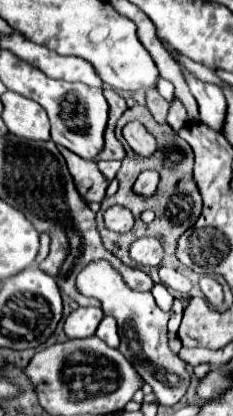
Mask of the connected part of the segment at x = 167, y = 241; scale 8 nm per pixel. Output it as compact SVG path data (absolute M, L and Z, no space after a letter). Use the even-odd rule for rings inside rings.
M145 106L127 108L127 110L123 112L123 116L119 118L119 124L117 124L117 138L121 140L121 144L125 142L125 140L121 138L121 124L125 124L125 122L129 122L129 120L139 120L139 122L145 124L145 128L147 128L147 130L155 136L155 140L157 140L157 150L155 150L153 156L141 158L141 156L137 156L131 148L125 148L125 150L127 150L127 156L123 158L121 170L117 172L119 190L117 190L115 196L105 198L103 204L101 204L101 210L97 212L97 228L99 228L99 234L101 234L103 246L105 246L111 254L119 256L119 260L123 260L123 264L129 262L129 252L127 252L129 246L131 246L135 240L145 238L145 236L155 236L155 238L163 244L167 256L173 256L179 236L181 236L187 228L191 228L191 226L197 222L199 214L201 214L201 196L199 196L197 184L193 182L193 176L191 176L191 170L193 170L193 150L191 150L191 146L189 146L187 142L183 142L183 140L179 138L179 134L177 134L169 124L159 124L159 122L155 122ZM145 168L153 168L153 170L157 170L157 172L161 174L159 188L155 190L155 196L149 196L147 200L143 200L143 196L135 196L135 192L133 192L133 180L135 180L137 174L139 174L141 170L145 170ZM113 204L121 204L121 206L125 206L125 208L129 208L129 210L133 212L133 216L135 216L135 226L133 226L133 230L131 230L129 234L113 234L111 230L105 228L105 224L103 224L103 212L105 212L109 206L113 206ZM143 210L153 210L153 212L155 212L155 220L153 220L151 224L143 224L143 222L139 220L139 214L141 214Z

